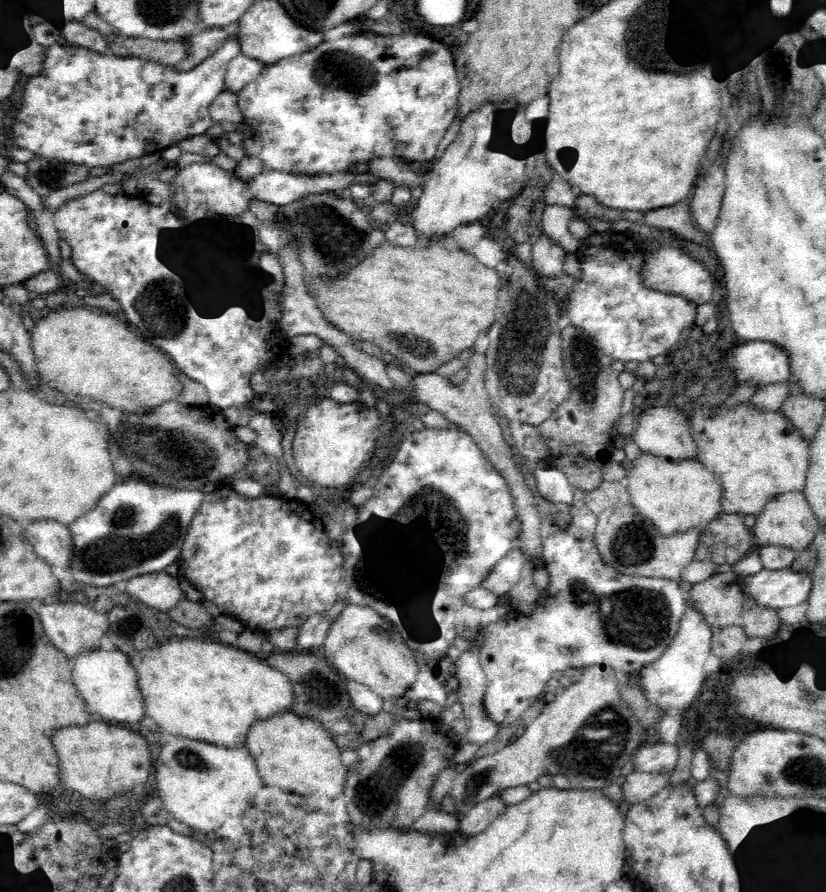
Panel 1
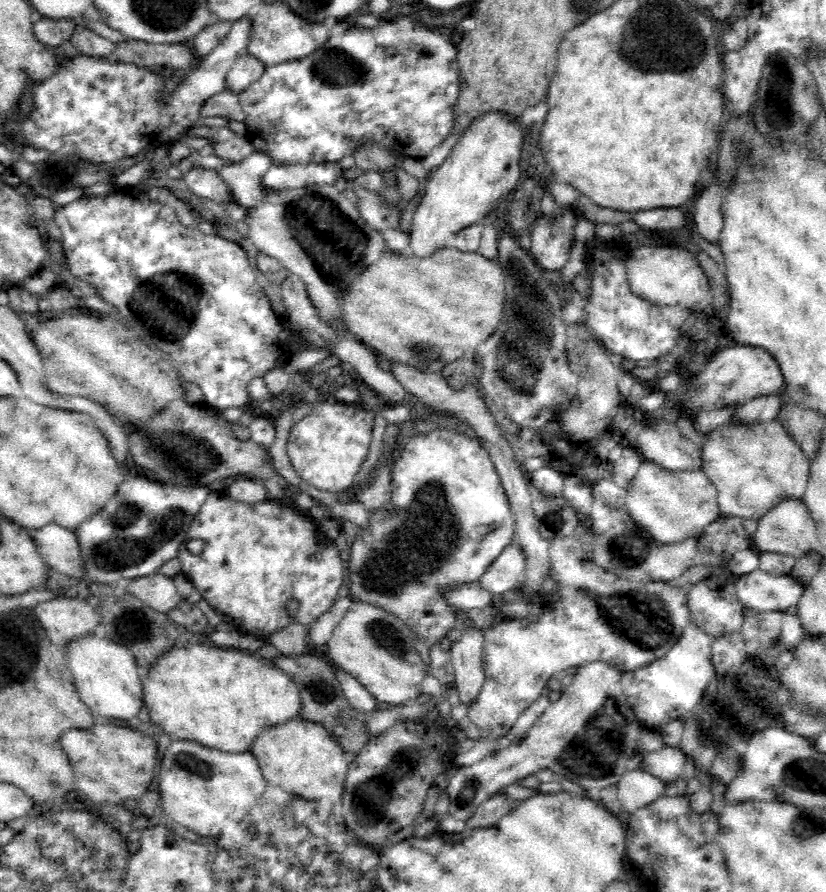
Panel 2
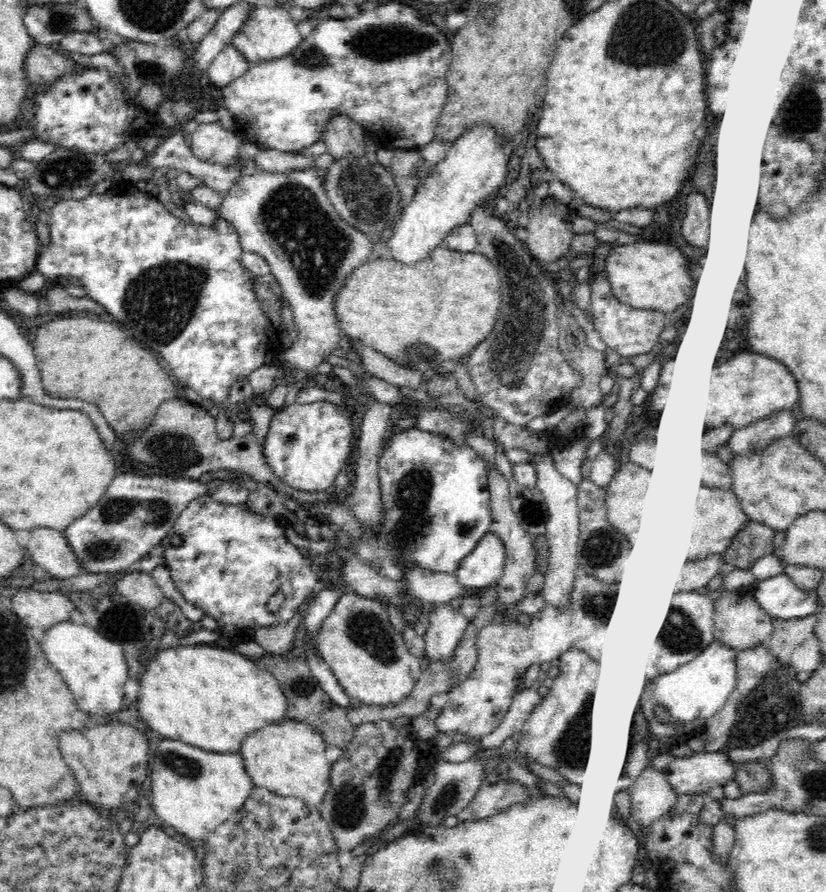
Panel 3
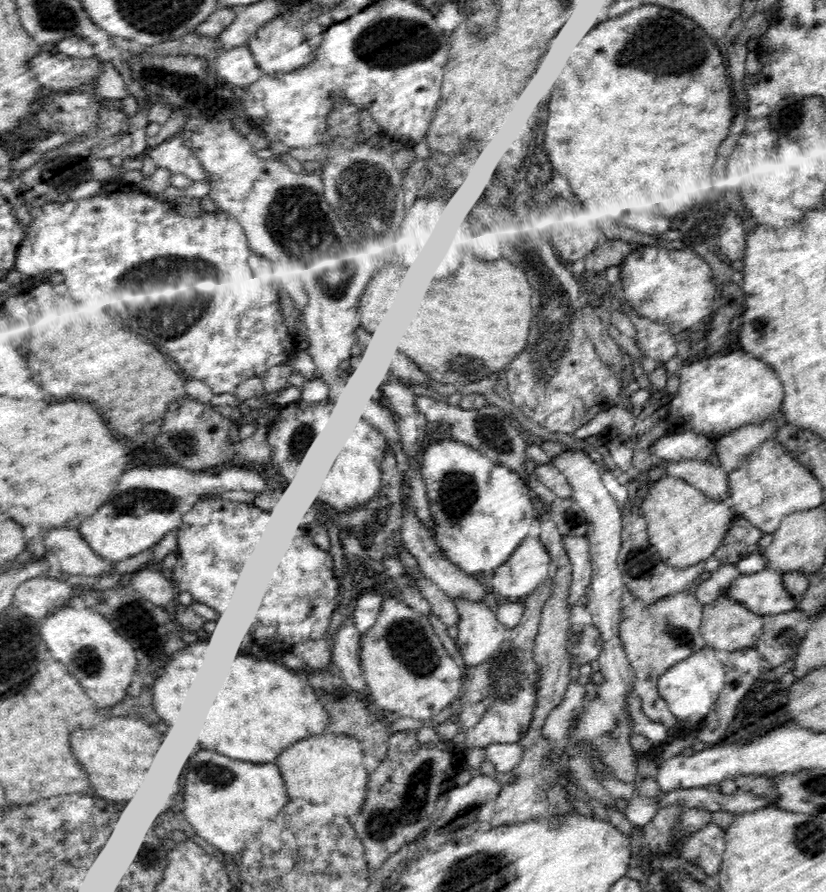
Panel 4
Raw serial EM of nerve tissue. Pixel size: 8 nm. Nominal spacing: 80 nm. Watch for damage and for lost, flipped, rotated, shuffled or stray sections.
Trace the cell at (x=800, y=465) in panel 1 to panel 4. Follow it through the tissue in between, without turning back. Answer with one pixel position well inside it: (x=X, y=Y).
(x=770, y=483)

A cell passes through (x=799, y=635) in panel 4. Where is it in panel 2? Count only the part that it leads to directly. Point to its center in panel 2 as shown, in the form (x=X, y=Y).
(x=765, y=627)

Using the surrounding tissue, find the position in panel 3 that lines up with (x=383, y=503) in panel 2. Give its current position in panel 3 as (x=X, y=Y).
(x=365, y=499)

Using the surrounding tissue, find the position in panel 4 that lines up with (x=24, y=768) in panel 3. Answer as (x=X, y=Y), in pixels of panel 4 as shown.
(x=26, y=761)

